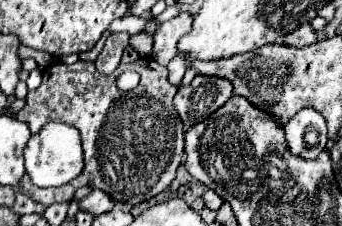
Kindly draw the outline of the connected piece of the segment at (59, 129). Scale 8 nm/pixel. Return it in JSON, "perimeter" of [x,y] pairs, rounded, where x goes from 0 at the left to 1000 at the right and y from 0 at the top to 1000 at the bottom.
{"perimeter":[[[132,549],[73,655],[73,743],[102,823],[184,823],[243,761],[243,664],[225,566],[196,549]]]}

